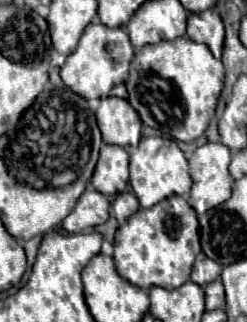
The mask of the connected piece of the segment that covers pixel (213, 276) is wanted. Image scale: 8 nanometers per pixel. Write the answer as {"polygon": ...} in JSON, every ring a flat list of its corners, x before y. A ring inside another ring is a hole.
{"polygon":[[203,252,197,256,195,264,193,264,193,274,191,274,191,280,199,286,205,286,213,280,217,280,221,276,221,264,209,260]]}

